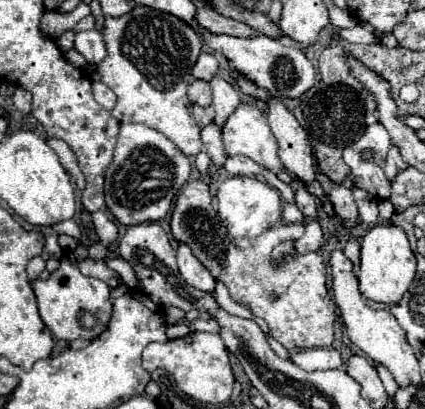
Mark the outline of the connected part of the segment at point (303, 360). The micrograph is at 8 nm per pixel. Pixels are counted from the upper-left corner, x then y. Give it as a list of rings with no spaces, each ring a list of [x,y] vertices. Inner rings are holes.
[[[314,347],[314,349],[298,351],[292,353],[290,361],[302,367],[304,371],[324,371],[324,369],[336,369],[344,365],[340,353],[332,347]]]

